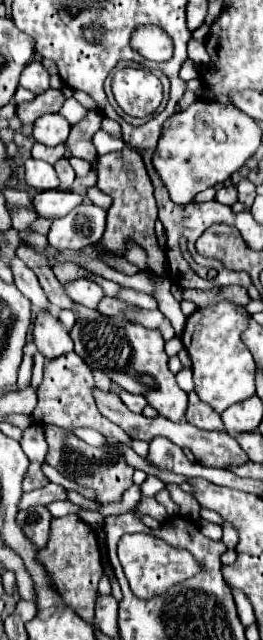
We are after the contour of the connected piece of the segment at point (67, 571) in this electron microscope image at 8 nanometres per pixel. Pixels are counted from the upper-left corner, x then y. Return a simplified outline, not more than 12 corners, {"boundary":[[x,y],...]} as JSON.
{"boundary":[[54,518],[38,552],[64,602],[92,622],[104,572],[94,532]]}

